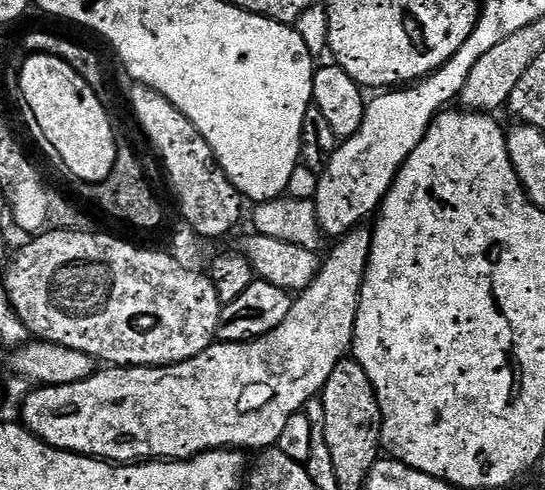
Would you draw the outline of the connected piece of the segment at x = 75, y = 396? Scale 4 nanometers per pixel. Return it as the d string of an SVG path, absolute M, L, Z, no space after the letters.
M357 227L350 230L337 243L338 246L330 253L330 258L321 262L318 277L308 288L294 297L294 305L288 311L288 319L276 327L276 331L268 331L268 335L254 337L251 341L223 341L209 345L199 357L193 357L184 362L167 365L166 368L115 368L102 367L88 379L68 383L67 385L48 385L35 388L35 393L26 397L22 405L22 417L27 429L35 433L41 441L53 445L55 449L66 449L70 453L81 453L83 457L96 457L111 463L137 463L151 459L165 459L168 461L188 461L190 458L207 453L213 449L236 449L239 451L261 451L277 446L280 439L280 431L284 431L288 419L292 415L303 412L310 400L321 394L324 383L328 383L328 375L332 375L336 363L340 363L351 352L354 344L354 328L356 327L356 315L360 303L360 291L364 283L366 268L370 266L370 248L372 247L372 233L369 228Z

